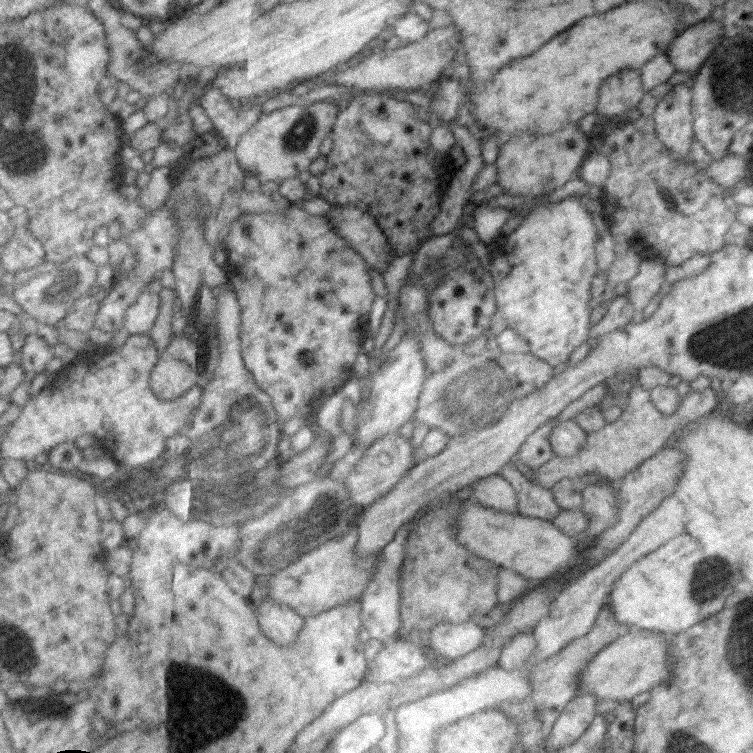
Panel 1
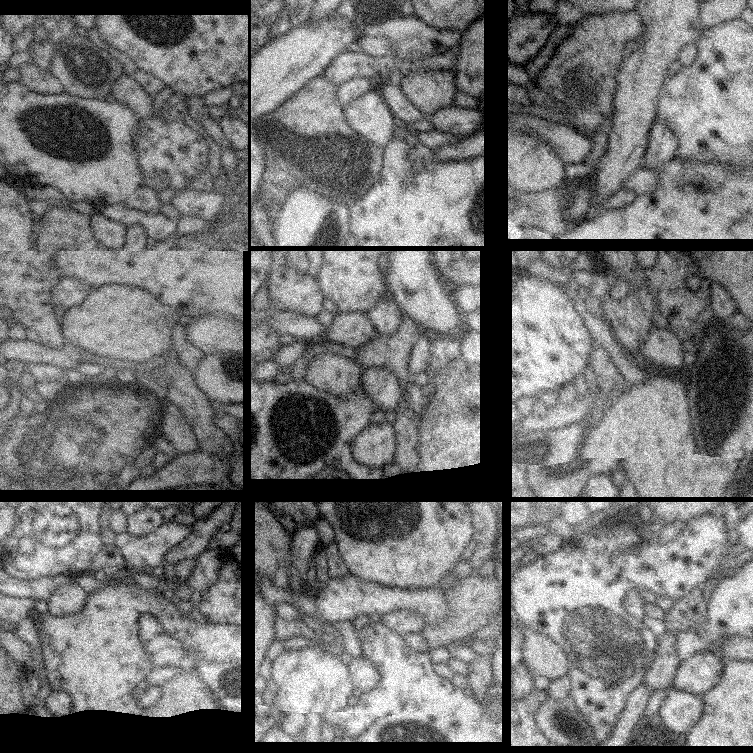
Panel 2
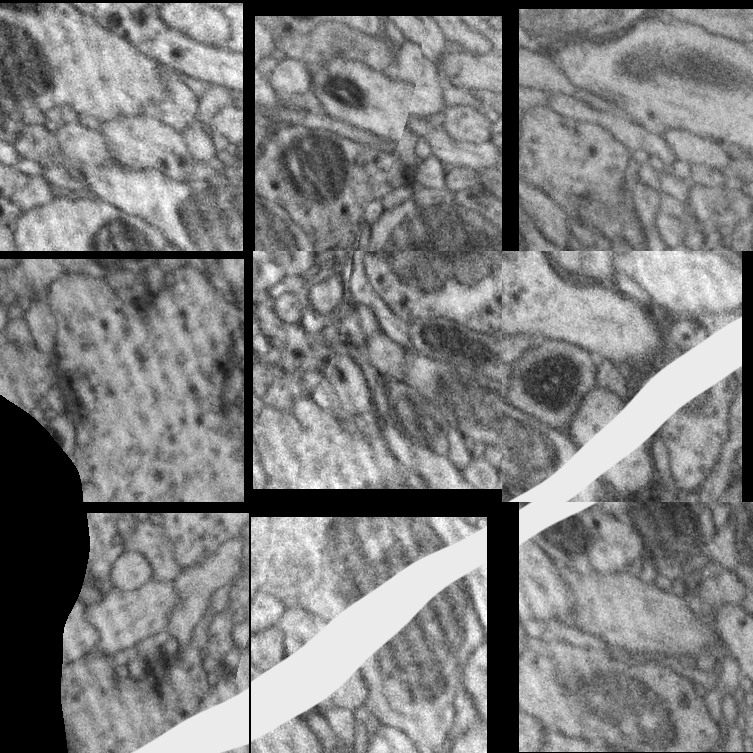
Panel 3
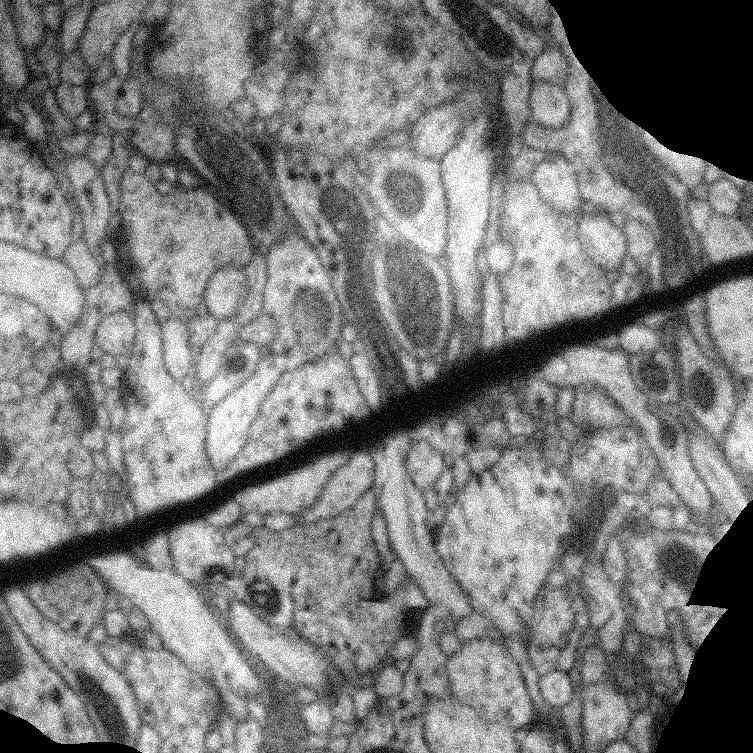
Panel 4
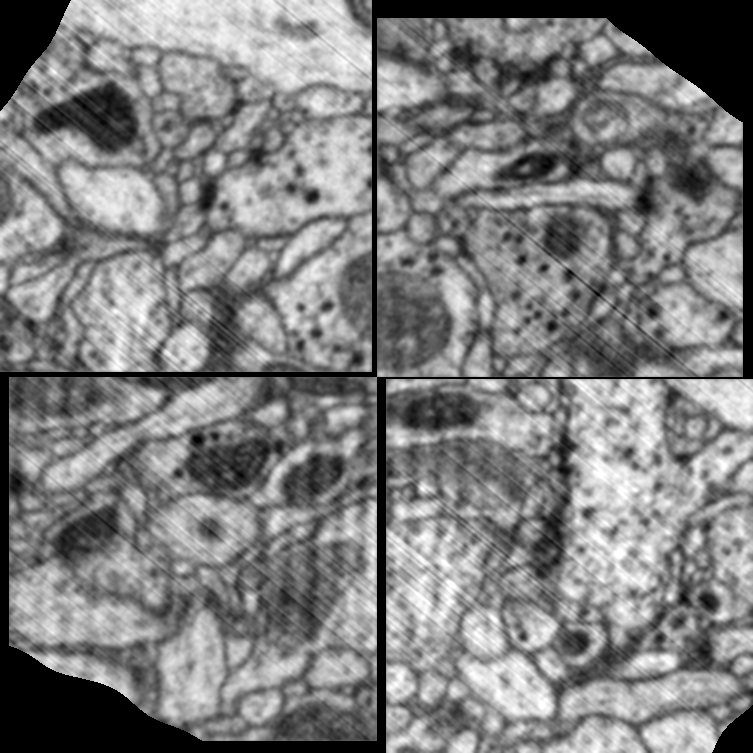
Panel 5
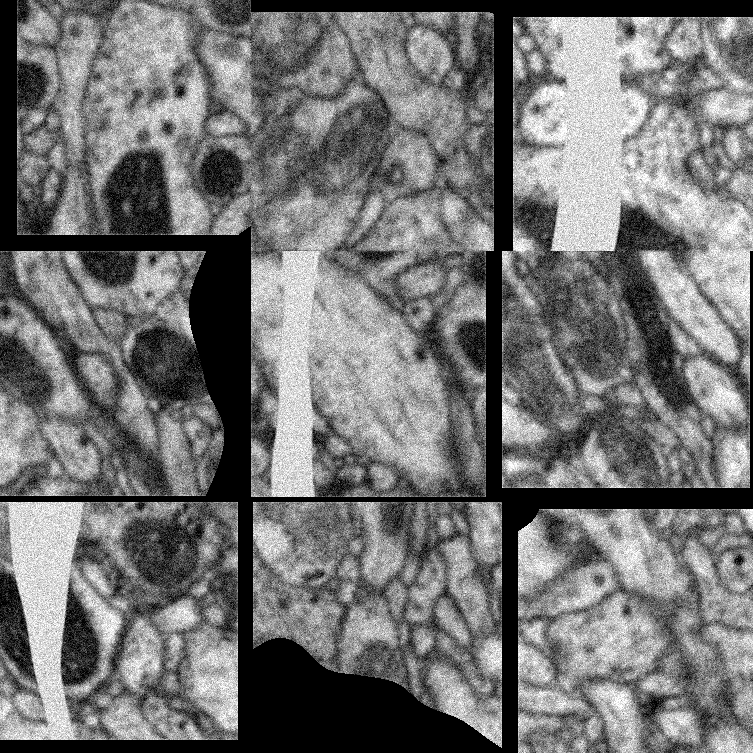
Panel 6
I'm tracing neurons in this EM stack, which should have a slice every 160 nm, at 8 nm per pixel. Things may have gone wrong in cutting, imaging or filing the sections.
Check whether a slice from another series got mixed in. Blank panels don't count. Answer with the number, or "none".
2

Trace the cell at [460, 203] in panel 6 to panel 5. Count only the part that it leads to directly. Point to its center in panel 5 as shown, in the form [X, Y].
[396, 683]

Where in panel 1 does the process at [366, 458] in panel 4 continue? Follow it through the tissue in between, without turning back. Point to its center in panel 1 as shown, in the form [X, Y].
[356, 228]

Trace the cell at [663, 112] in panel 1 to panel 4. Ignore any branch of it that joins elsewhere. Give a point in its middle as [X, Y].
[606, 715]

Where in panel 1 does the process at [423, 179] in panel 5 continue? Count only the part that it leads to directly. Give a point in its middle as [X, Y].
[234, 83]

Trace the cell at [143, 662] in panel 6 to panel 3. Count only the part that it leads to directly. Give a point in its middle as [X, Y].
[198, 21]

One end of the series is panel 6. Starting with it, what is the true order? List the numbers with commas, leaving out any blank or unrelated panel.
6, 3, 5, 4, 1

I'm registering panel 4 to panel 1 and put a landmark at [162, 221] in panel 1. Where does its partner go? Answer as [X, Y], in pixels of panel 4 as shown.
[153, 443]

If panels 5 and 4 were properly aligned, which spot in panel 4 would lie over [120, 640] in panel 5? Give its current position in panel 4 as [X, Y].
[434, 31]

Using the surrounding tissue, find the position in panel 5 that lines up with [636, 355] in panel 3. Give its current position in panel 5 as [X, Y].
[168, 302]

